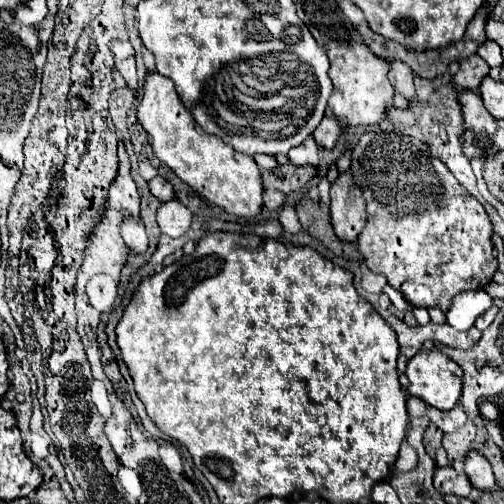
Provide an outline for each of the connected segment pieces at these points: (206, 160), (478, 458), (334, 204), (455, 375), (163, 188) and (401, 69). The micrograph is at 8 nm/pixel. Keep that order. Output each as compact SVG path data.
M147 72L143 98L137 108L137 122L149 134L155 156L203 198L235 216L255 216L261 212L263 184L255 160L249 154L233 152L233 148L229 148L229 144L225 144L219 136L207 134L193 120L193 114L181 104L173 82L167 76Z
M477 450L467 452L465 474L469 476L471 484L477 490L493 490L493 488L497 488L489 460L485 460L485 456L481 456Z
M351 170L339 174L331 184L331 224L335 234L345 242L355 242L367 224L365 200L351 178Z
M421 350L421 352L417 352L409 360L405 374L409 378L407 392L411 396L417 396L417 398L425 400L427 404L431 404L431 406L435 406L439 410L451 410L459 402L461 388L463 388L461 368L451 358L441 354L439 350Z
M155 176L153 180L149 180L149 190L151 194L159 200L159 202L167 202L167 200L173 200L175 194L173 194L173 186L161 178L161 176Z
M391 60L391 70L389 70L389 80L393 84L393 88L405 96L405 98L413 98L415 96L415 86L413 86L413 70L401 62L401 60Z

